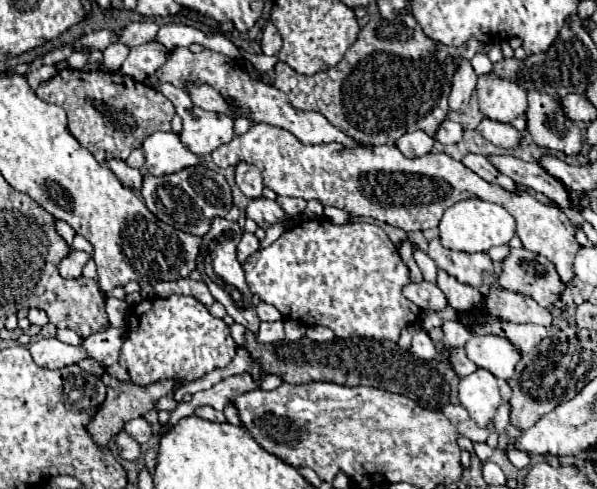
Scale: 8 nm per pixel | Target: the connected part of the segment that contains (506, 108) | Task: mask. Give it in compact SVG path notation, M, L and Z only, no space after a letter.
M496 73L478 77L476 95L484 115L502 123L510 123L518 115L524 115L528 107L522 85L518 85L518 81L498 77Z

